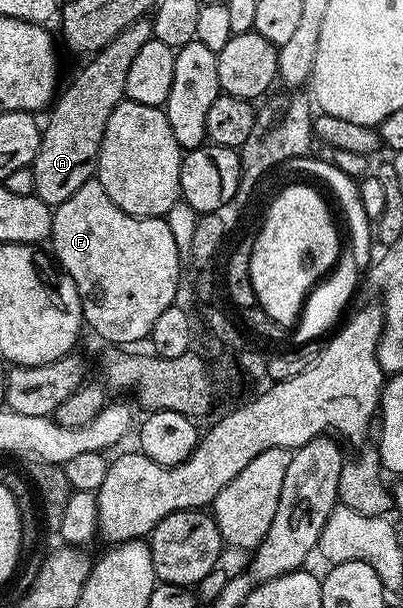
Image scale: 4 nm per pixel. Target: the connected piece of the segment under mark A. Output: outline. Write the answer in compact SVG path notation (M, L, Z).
M151 19L136 20L126 26L122 34L115 36L89 59L92 61L73 78L72 85L55 97L47 113L48 124L46 120L40 133L38 154L30 165L34 174L34 194L42 202L53 206L66 202L78 186L95 177L106 122L110 114L114 114L114 106L125 99L126 74L138 50L153 38Z

